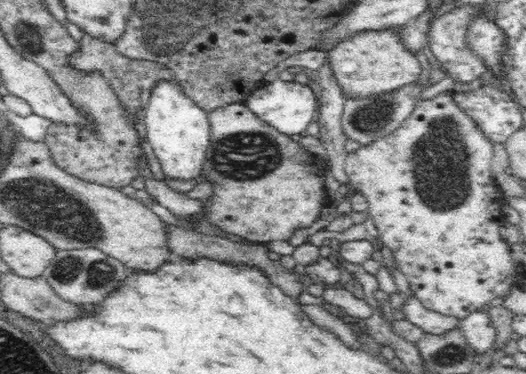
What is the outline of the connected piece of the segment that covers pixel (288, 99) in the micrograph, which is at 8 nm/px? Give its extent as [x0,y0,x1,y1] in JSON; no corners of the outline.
[244,77,318,134]

